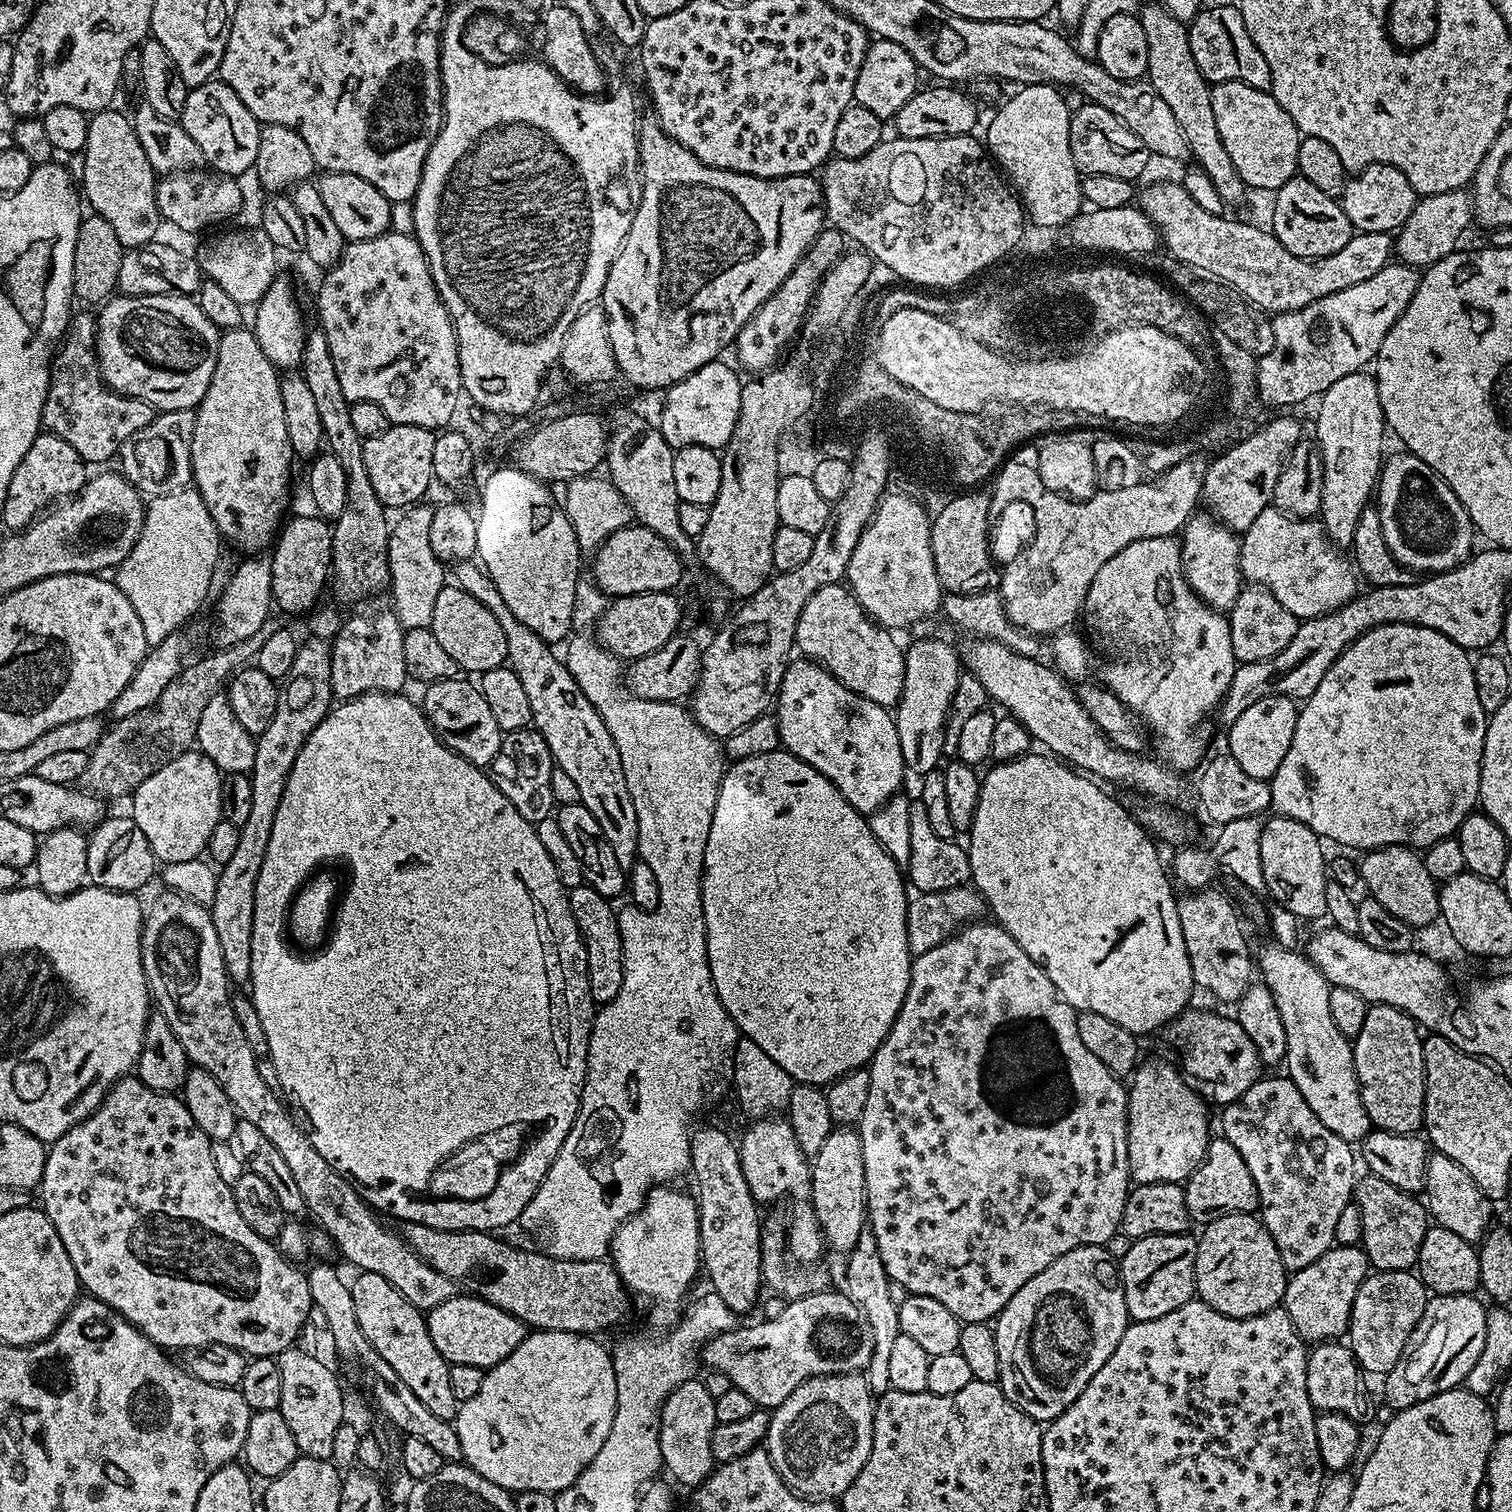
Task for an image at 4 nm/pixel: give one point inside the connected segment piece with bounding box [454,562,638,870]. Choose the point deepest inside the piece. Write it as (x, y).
(579, 743)

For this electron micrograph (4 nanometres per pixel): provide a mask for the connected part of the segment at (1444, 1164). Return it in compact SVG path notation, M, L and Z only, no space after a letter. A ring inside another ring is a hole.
M1429 1155L1422 1196L1426 1201L1429 1217L1439 1227L1458 1234L1458 1238L1479 1242L1483 1240L1484 1233L1493 1223L1493 1201L1484 1197L1482 1190L1478 1190L1474 1178L1470 1178L1470 1174L1466 1174L1466 1170L1462 1170L1462 1166L1458 1166L1458 1162L1445 1156Z

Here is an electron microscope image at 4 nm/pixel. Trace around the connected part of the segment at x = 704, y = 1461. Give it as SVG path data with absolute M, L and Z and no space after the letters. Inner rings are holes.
M700 1378L682 1382L664 1399L664 1406L660 1409L660 1458L663 1471L668 1471L680 1484L695 1486L712 1472L712 1435L717 1426L714 1418L715 1401Z

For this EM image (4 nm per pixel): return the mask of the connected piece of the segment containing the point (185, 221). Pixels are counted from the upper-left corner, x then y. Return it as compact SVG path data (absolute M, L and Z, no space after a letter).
M208 170L194 172L178 172L174 176L163 177L156 186L156 201L161 217L168 220L180 232L200 232L203 228L212 228L223 220L232 220L240 212L244 204L244 192L239 188L237 181L230 176L213 174Z

